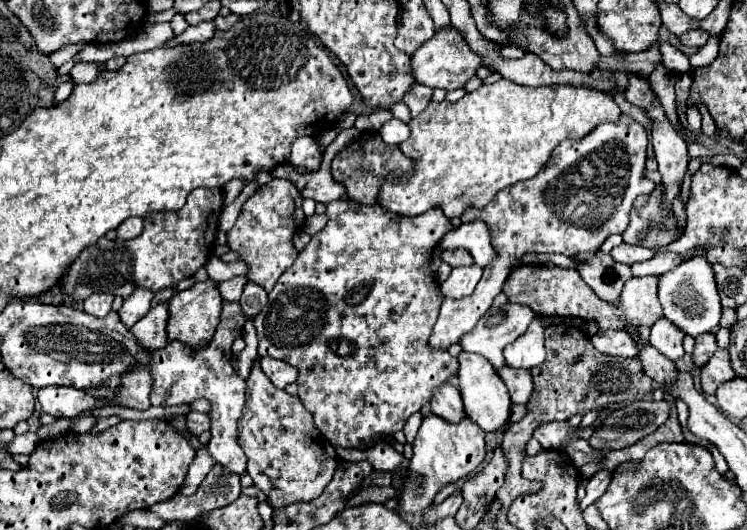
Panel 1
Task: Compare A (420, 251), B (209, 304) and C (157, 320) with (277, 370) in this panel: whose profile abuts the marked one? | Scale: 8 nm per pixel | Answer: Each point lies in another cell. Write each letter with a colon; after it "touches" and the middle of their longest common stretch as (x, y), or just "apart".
A: touches (280, 359)
B: apart
C: apart

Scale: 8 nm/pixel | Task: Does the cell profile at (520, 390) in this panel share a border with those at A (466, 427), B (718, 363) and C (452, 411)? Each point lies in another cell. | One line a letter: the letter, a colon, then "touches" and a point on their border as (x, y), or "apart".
A: apart
B: apart
C: apart

